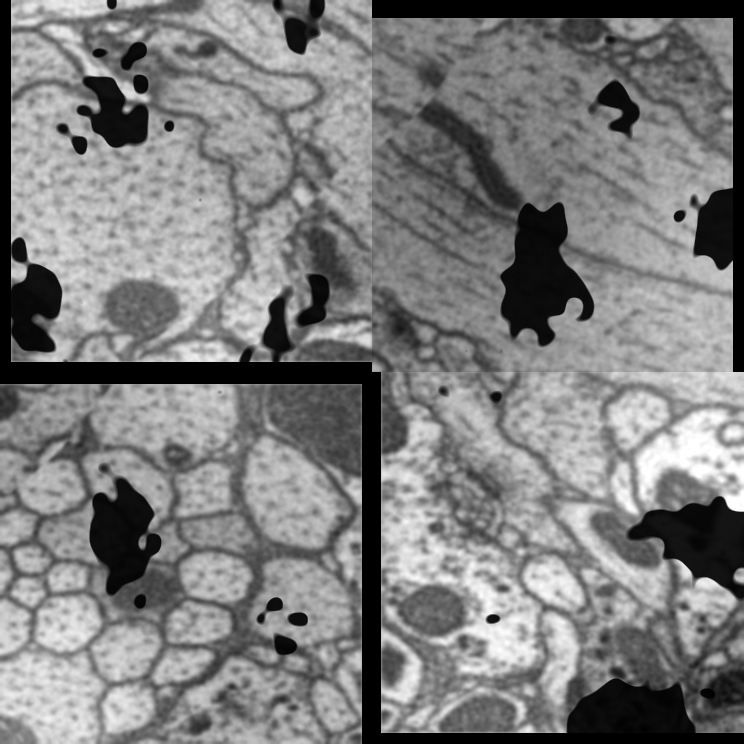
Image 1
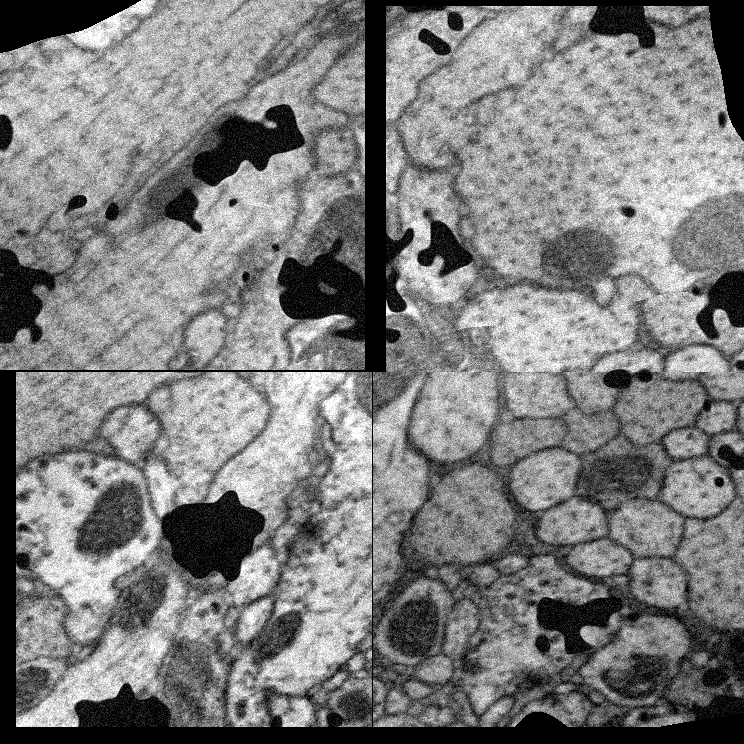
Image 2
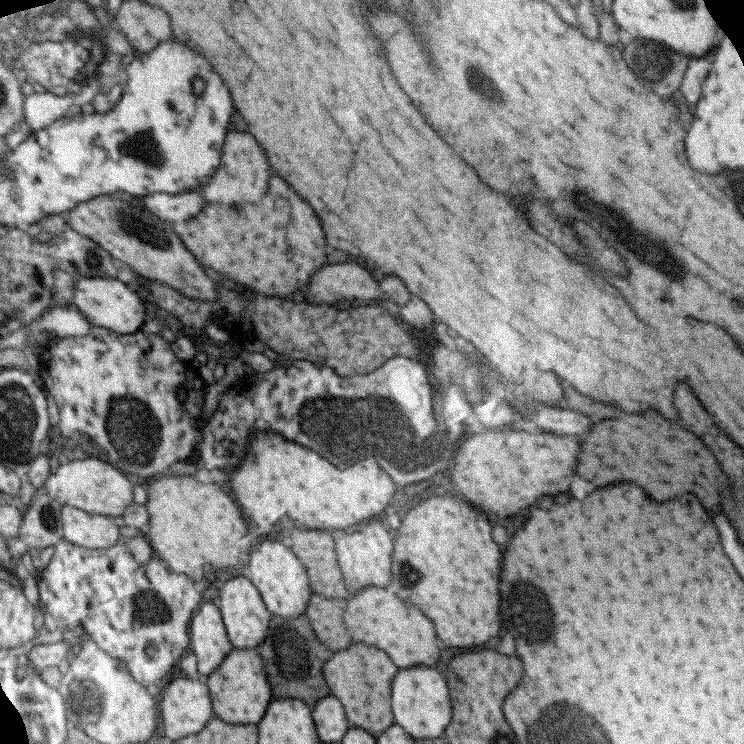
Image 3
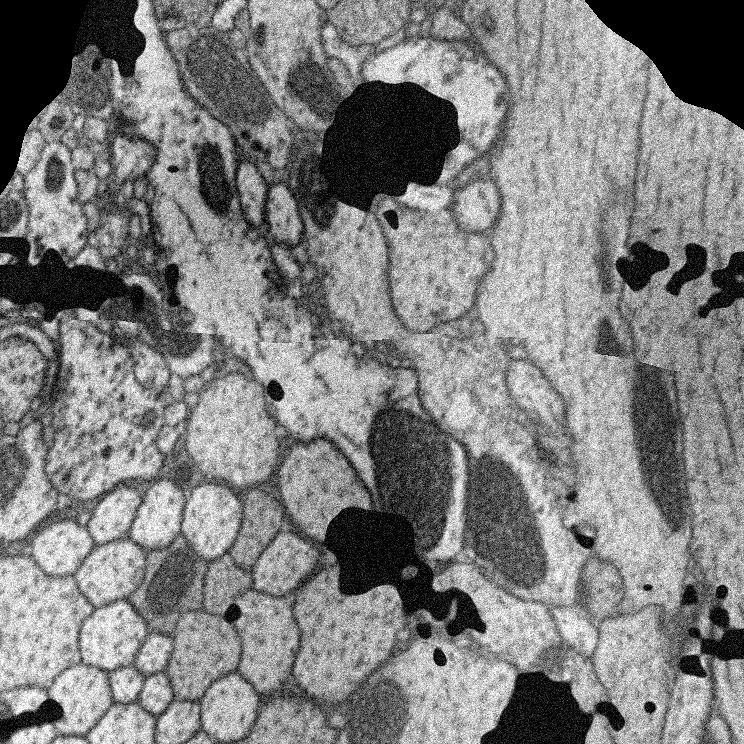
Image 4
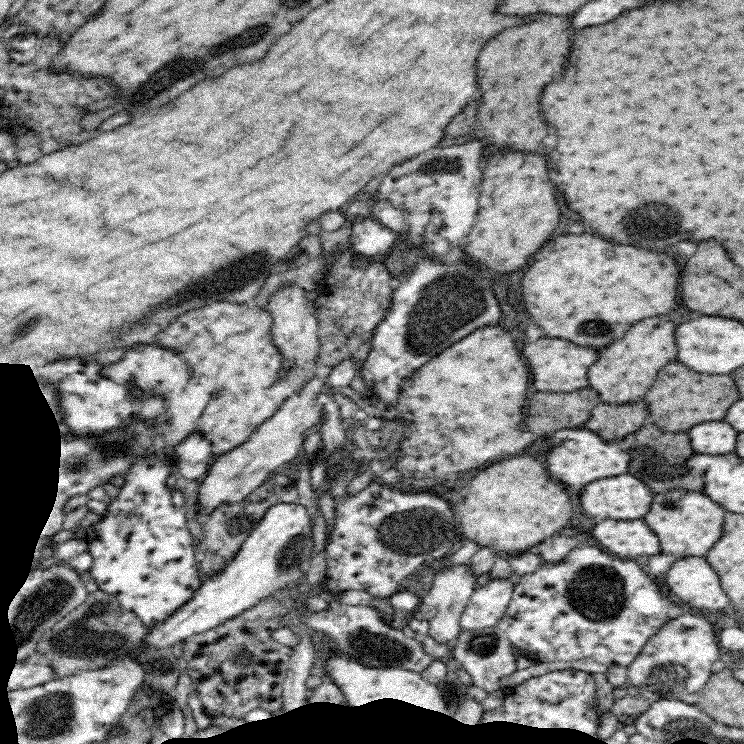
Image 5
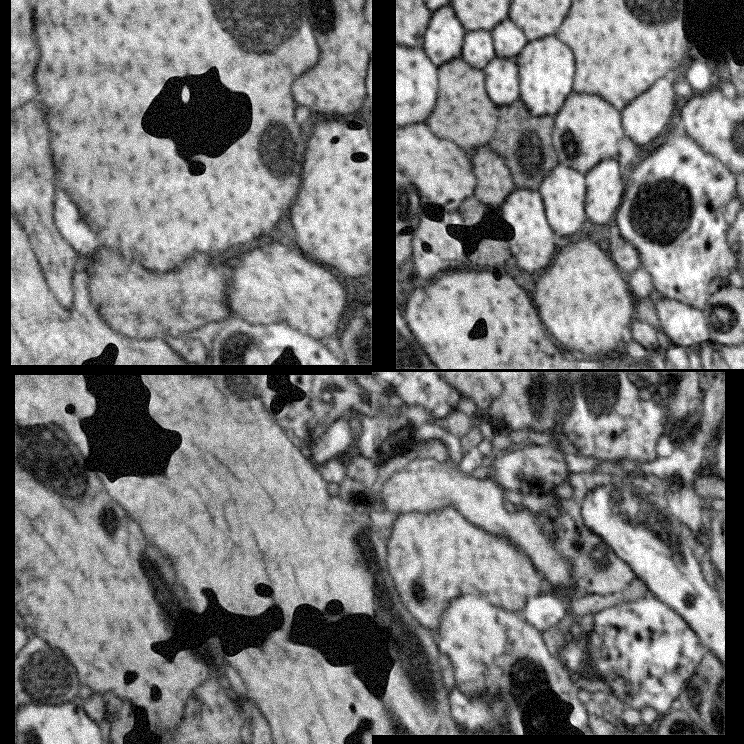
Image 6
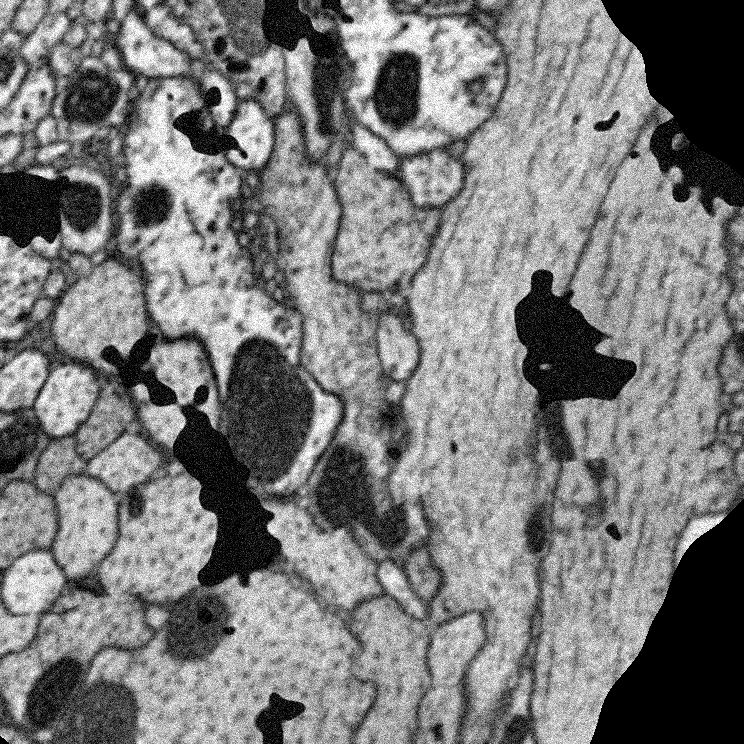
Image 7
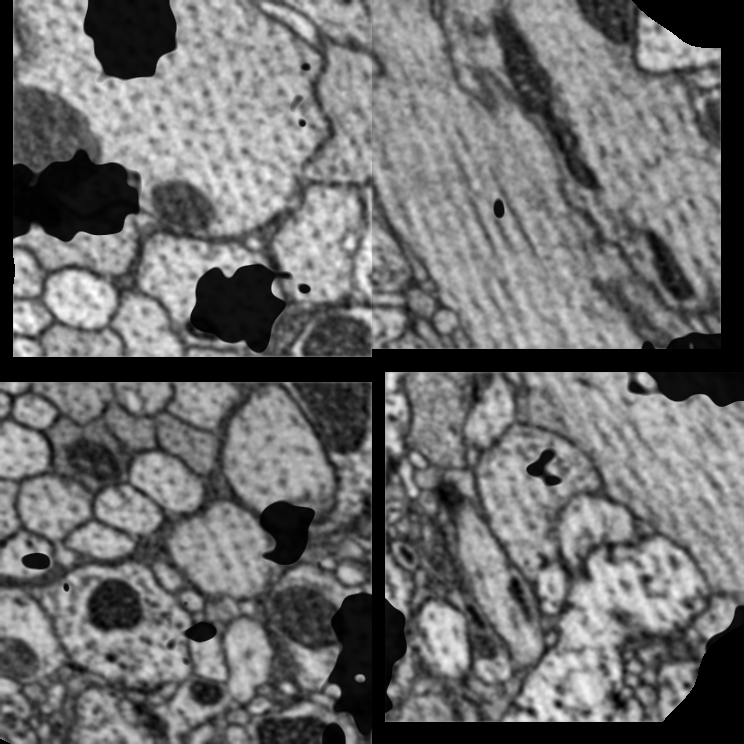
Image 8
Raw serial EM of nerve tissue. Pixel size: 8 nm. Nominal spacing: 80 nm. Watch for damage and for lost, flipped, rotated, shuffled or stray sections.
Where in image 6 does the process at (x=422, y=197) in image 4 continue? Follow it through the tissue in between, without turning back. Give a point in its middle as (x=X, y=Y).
(x=544, y=610)

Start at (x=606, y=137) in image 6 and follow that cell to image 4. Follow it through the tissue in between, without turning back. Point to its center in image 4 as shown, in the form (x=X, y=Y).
(x=112, y=571)

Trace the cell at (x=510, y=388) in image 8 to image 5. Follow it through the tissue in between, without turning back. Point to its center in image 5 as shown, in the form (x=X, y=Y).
(x=234, y=476)

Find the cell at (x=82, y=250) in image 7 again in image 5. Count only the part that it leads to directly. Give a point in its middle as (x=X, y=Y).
(x=452, y=588)

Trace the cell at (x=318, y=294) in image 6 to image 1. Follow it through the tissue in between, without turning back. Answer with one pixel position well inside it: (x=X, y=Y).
(x=260, y=306)

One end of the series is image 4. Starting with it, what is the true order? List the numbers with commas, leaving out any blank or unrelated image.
4, 2, 7, 1, 3, 8, 5, 6

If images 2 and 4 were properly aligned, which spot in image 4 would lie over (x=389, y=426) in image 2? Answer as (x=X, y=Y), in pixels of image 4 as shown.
(x=347, y=424)

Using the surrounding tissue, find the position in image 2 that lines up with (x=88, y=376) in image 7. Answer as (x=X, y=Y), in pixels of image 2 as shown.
(x=510, y=487)

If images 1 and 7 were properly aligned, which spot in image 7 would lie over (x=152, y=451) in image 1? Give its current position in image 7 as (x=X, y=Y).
(x=125, y=523)

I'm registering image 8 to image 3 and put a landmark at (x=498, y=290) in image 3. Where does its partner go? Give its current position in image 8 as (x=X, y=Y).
(x=476, y=243)

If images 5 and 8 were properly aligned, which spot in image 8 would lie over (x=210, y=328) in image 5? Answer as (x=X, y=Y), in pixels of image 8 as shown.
(x=557, y=466)

